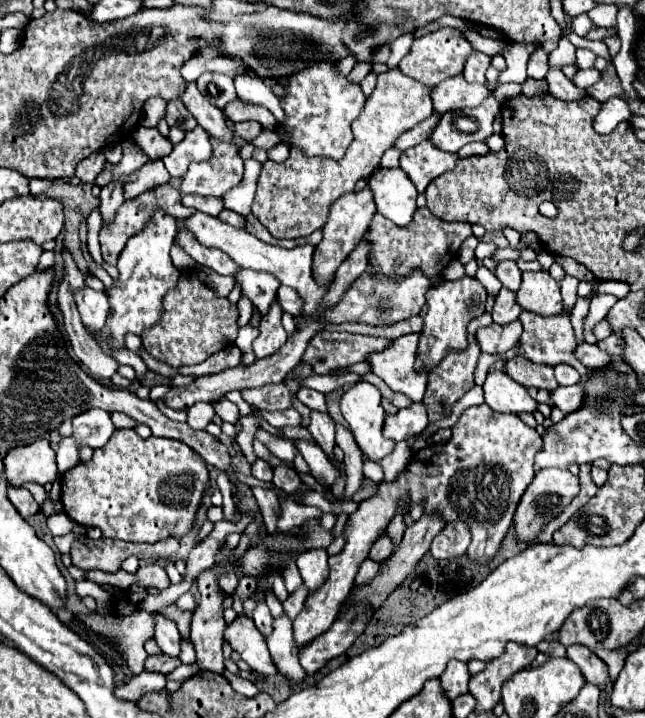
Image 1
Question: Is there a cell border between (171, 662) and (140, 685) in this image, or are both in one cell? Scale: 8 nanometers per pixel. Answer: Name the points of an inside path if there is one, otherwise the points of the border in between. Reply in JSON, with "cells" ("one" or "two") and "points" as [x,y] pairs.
{"cells":"two","points":[[145,670],[166,676]]}

